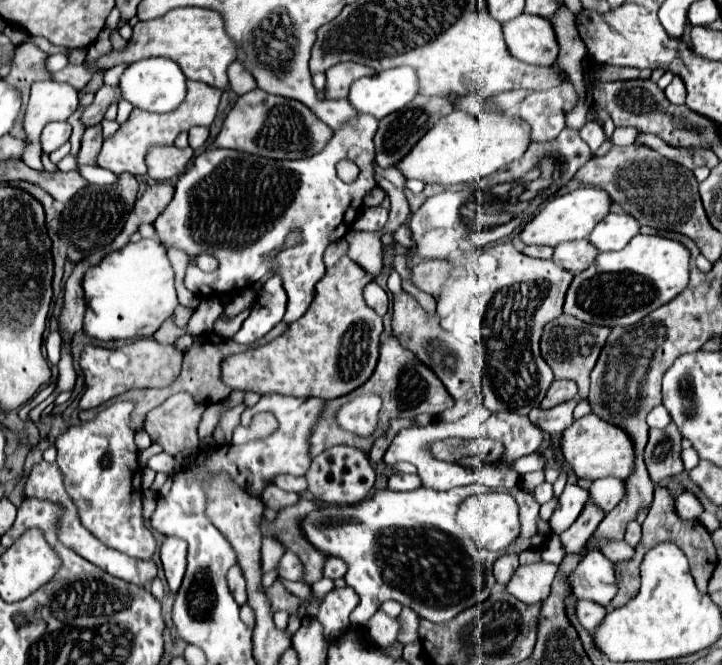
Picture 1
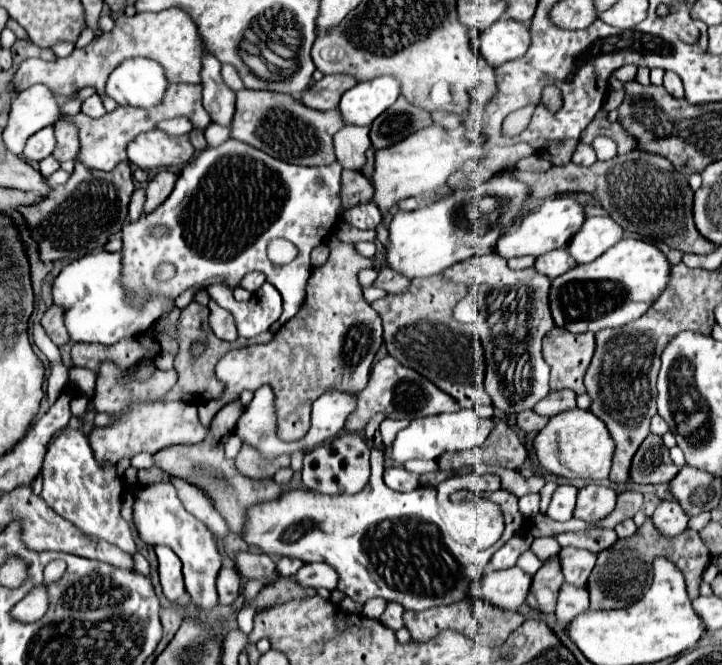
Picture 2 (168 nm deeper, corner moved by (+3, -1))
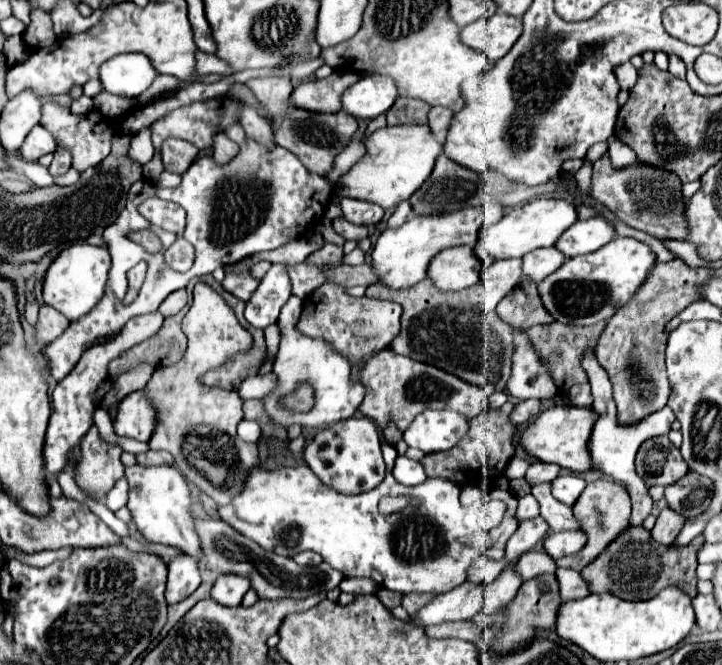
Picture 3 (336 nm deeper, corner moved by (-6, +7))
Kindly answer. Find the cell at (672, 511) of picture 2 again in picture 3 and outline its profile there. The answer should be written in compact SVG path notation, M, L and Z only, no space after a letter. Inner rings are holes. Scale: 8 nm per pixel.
M665 507L659 513L655 527L651 529L651 537L661 545L671 545L679 535L679 531L683 529L683 525L685 525L685 519L679 513L671 513L671 509Z

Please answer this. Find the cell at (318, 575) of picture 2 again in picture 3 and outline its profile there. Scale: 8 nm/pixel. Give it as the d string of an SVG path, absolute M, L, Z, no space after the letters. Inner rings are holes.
M195 519L195 531L203 545L205 567L215 573L233 573L247 577L251 581L251 589L255 589L259 599L305 599L309 595L327 593L335 589L343 579L343 573L339 573L327 563L315 567L301 567L289 557L265 551L261 545L247 537L241 537L235 529L231 529L225 521L219 519Z

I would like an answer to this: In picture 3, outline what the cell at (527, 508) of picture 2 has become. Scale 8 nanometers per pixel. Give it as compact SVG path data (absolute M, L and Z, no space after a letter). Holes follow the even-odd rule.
M531 493L521 497L519 507L517 507L517 519L525 521L525 519L531 519L531 517L537 517L537 515L539 515L539 505L537 505L535 497Z

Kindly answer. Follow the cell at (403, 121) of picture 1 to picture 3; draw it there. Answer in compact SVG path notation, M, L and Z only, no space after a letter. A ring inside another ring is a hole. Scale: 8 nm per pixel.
M397 97L395 105L387 111L387 125L427 125L429 109L421 99Z

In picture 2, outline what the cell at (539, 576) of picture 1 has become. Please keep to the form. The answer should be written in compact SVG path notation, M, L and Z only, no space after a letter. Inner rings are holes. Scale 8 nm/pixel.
M510 567L504 571L490 571L484 575L480 585L472 585L472 597L476 601L488 601L502 609L518 609L526 603L530 593L532 575L524 573L520 567Z

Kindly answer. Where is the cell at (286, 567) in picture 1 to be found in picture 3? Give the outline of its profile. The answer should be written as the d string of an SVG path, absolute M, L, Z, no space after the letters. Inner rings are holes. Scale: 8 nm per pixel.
M303 551L303 553L299 553L299 555L295 555L293 557L299 565L319 565L323 559L317 555L317 553L313 553L313 551Z

